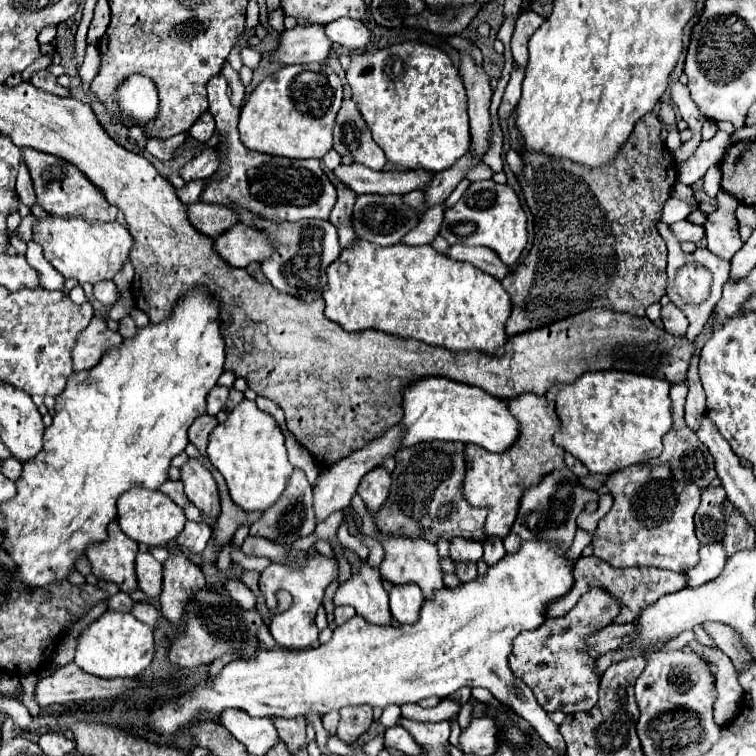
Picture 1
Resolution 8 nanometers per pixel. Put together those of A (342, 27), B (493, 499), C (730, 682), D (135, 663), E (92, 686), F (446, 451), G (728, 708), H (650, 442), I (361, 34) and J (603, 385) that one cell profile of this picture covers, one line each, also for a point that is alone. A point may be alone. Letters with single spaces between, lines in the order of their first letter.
A I
B
C G
D
E
F
H J

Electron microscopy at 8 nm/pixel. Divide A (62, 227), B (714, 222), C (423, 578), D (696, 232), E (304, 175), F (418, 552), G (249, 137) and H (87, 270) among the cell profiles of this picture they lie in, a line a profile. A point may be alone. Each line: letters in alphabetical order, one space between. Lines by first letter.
A H
B
C F
D
E
G

